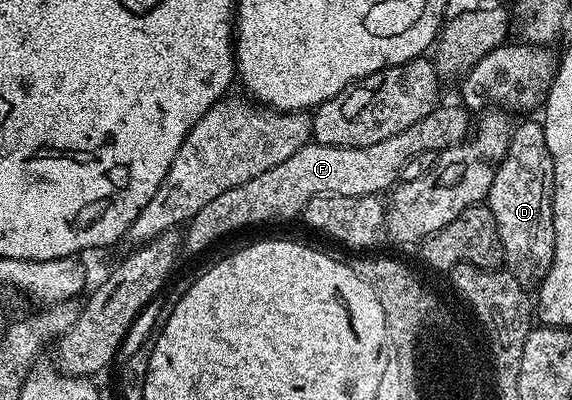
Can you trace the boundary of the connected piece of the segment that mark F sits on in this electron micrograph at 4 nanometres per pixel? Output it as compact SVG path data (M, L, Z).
M458 103L445 104L436 106L432 112L425 114L425 118L421 118L421 122L413 122L413 126L401 130L401 134L393 134L393 138L384 138L382 142L373 142L373 146L342 148L309 142L301 150L297 150L297 154L285 158L281 166L273 166L273 170L265 170L265 174L257 174L257 178L249 182L241 182L241 186L233 186L233 190L225 190L225 194L220 194L211 202L206 203L186 225L186 251L203 252L214 240L219 240L230 232L239 232L250 224L267 224L270 220L281 219L282 216L298 217L303 207L318 196L379 196L386 193L399 180L401 166L405 166L406 160L413 158L413 154L421 154L421 150L433 150L440 153L443 149L467 139L469 135L468 109Z

